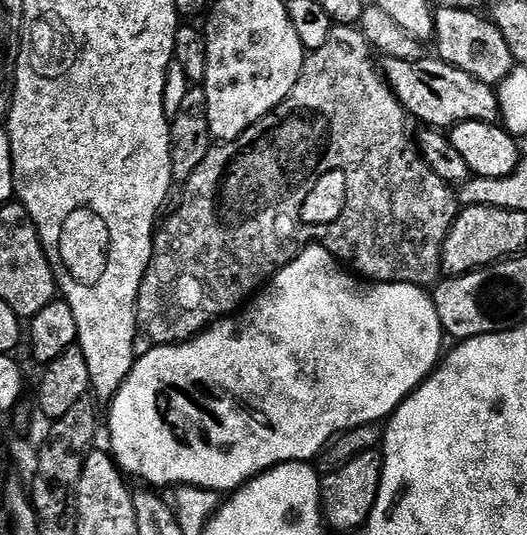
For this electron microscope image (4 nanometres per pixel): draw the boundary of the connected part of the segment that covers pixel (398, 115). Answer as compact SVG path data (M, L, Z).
M336 25L330 30L328 41L324 41L320 49L307 54L306 64L302 66L292 93L288 93L279 107L272 109L272 113L256 121L256 125L249 127L232 142L219 142L211 146L208 157L200 161L192 177L184 185L182 204L169 212L170 220L157 228L154 237L152 261L138 294L138 329L141 334L150 338L151 344L177 345L187 342L195 335L202 334L211 323L233 316L255 292L270 282L276 272L284 269L284 265L291 263L305 247L311 245L328 249L338 258L339 263L348 265L351 272L357 273L366 281L411 283L426 289L443 278L442 250L460 210L458 196L451 184L436 177L434 170L423 159L422 152L416 149L416 131L415 128L410 128L412 116L394 95L394 90L386 82L379 64L378 67L374 64L374 59L376 60L375 52L357 26Z

